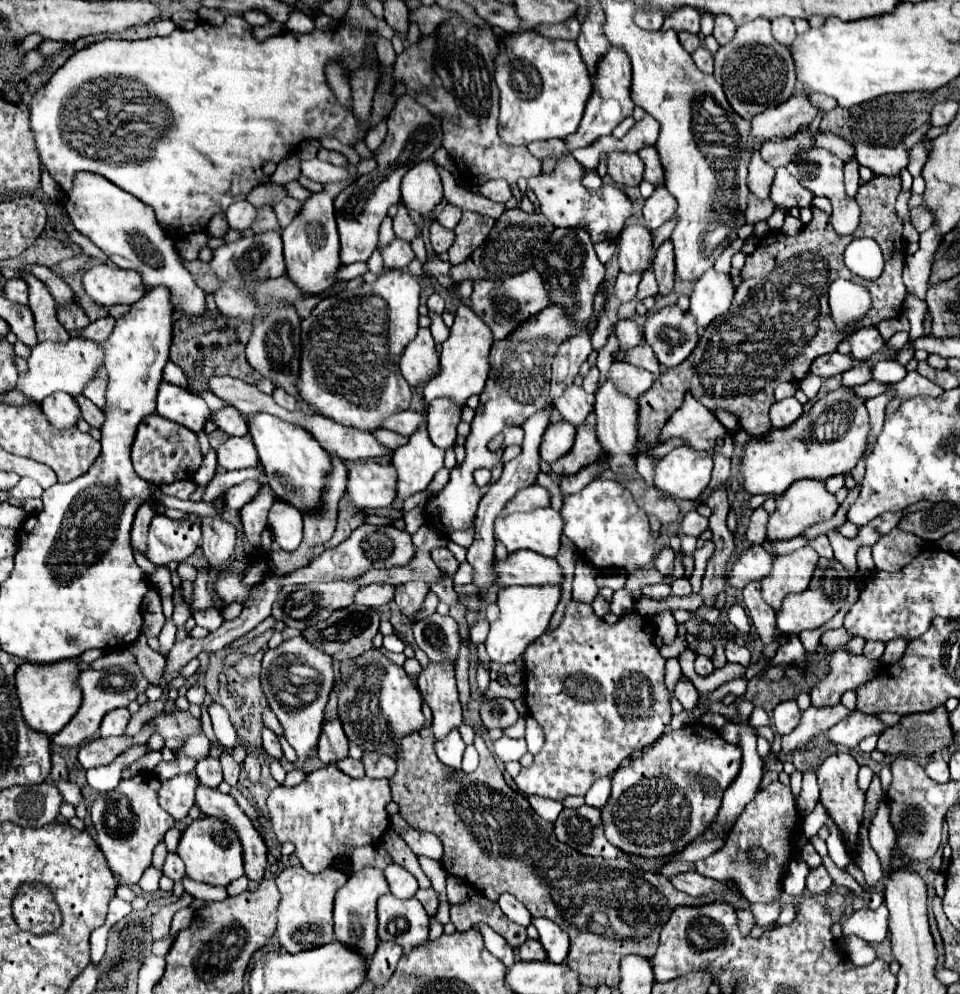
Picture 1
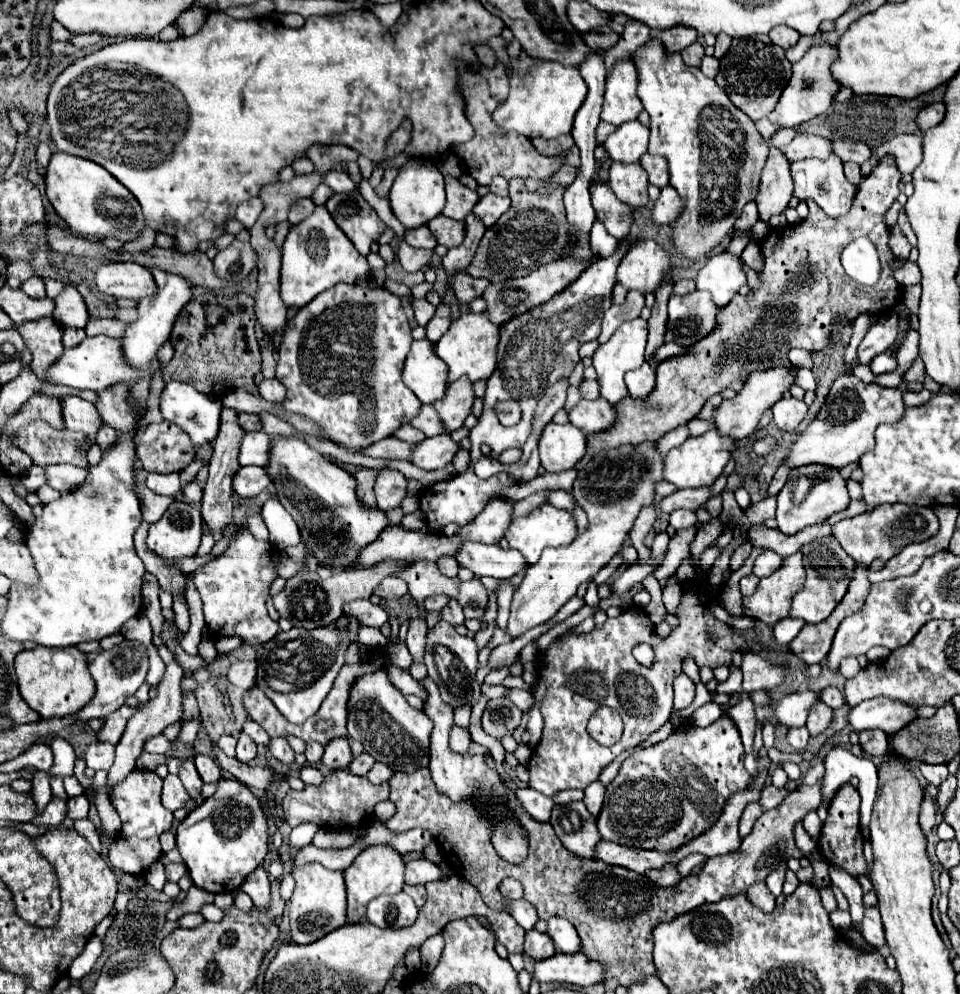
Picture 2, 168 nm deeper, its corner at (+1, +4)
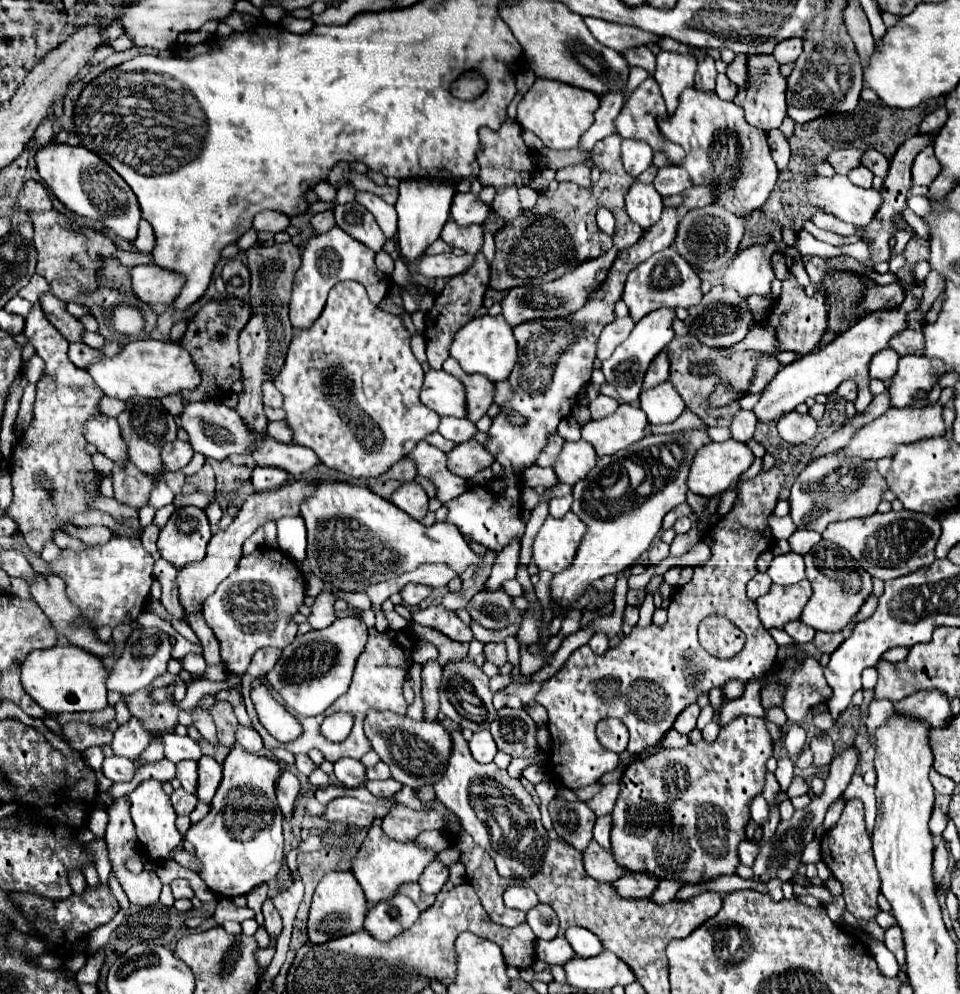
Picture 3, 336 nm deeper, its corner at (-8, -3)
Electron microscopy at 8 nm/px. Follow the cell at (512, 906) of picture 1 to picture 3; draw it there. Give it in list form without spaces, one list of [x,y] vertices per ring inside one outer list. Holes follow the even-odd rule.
[[[536,905],[530,909],[526,923],[538,939],[554,939],[558,935],[558,917],[548,905]]]

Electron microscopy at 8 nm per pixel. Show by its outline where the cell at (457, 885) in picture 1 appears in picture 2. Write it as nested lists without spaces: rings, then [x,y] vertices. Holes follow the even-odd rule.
[[[427,858],[411,860],[405,864],[405,882],[407,884],[427,884],[441,878],[441,870]]]

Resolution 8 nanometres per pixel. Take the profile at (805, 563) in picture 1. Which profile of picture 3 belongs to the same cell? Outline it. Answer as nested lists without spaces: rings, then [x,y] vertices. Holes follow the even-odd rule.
[[[808,579],[794,585],[772,585],[770,593],[762,595],[756,605],[760,613],[760,621],[766,629],[776,627],[782,629],[788,621],[800,619],[804,605],[812,595],[812,585]]]

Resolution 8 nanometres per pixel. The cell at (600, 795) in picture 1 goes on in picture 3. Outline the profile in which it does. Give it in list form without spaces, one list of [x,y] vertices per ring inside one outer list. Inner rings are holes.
[[[610,815],[598,817],[594,825],[594,839],[606,849],[610,849],[610,829],[612,829],[612,817]]]

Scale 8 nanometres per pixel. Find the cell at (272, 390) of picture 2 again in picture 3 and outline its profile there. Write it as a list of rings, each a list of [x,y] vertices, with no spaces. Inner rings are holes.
[[[272,381],[264,383],[262,385],[262,391],[264,391],[264,405],[274,407],[274,409],[282,407],[282,393],[276,389],[276,385]]]

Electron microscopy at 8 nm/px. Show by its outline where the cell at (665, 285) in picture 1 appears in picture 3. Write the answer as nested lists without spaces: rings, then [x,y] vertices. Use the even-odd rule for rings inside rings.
[[[664,349],[650,363],[648,373],[646,373],[646,379],[644,379],[644,387],[654,387],[654,383],[662,383],[668,377],[670,377],[670,361],[668,361],[668,353]]]

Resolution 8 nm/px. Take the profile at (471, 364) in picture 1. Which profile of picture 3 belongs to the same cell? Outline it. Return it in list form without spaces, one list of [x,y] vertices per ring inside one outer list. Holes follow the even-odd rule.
[[[484,315],[472,319],[470,323],[466,323],[466,327],[458,331],[450,347],[450,357],[454,357],[466,373],[480,373],[486,375],[492,383],[496,383],[508,379],[518,357],[518,345],[512,335],[512,327],[502,319],[502,315]]]

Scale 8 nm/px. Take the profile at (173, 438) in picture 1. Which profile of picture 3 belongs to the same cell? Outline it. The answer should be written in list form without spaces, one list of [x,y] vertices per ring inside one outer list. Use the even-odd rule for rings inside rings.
[[[172,441],[172,443],[164,443],[164,447],[160,449],[160,457],[162,457],[162,465],[166,471],[180,471],[184,469],[190,459],[192,459],[194,451],[186,441]]]

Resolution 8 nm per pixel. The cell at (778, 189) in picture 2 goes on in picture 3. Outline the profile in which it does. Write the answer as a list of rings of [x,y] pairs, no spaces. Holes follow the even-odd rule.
[[[774,129],[768,133],[768,145],[772,149],[772,157],[778,165],[778,169],[784,171],[788,167],[788,161],[790,161],[790,147],[788,147],[786,137],[780,133],[780,129]]]

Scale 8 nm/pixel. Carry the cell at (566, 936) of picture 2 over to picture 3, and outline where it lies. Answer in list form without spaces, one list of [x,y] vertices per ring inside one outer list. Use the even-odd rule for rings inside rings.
[[[582,927],[566,929],[566,939],[578,957],[594,957],[604,951],[602,943],[598,943],[598,937]]]

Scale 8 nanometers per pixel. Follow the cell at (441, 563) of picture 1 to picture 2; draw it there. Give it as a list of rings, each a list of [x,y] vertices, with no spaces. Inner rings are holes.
[[[441,556],[441,558],[437,560],[437,568],[439,568],[441,574],[445,574],[445,576],[449,576],[449,578],[457,576],[457,570],[459,570],[459,566],[457,566],[457,562],[455,562],[453,556]]]

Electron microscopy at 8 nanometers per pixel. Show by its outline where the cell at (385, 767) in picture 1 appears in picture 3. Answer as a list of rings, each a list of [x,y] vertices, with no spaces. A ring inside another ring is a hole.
[[[384,779],[384,781],[366,781],[366,789],[374,795],[374,797],[388,797],[396,791],[402,789],[402,785],[394,779]]]

